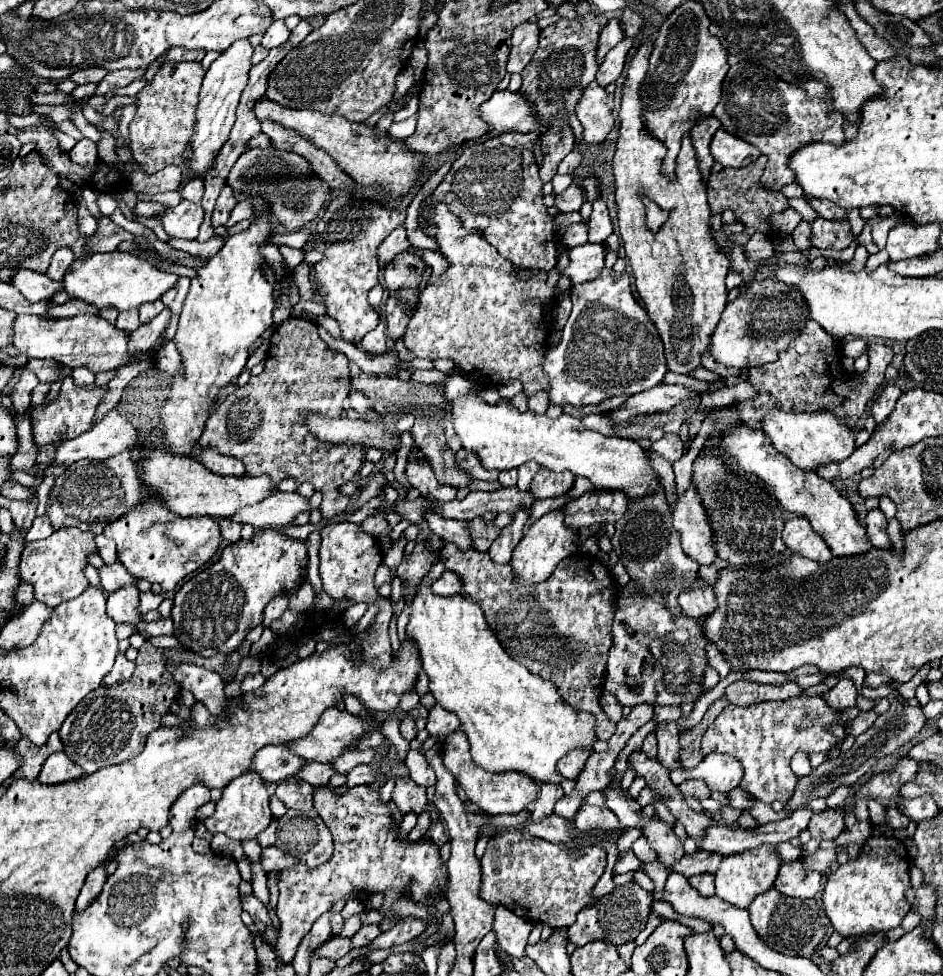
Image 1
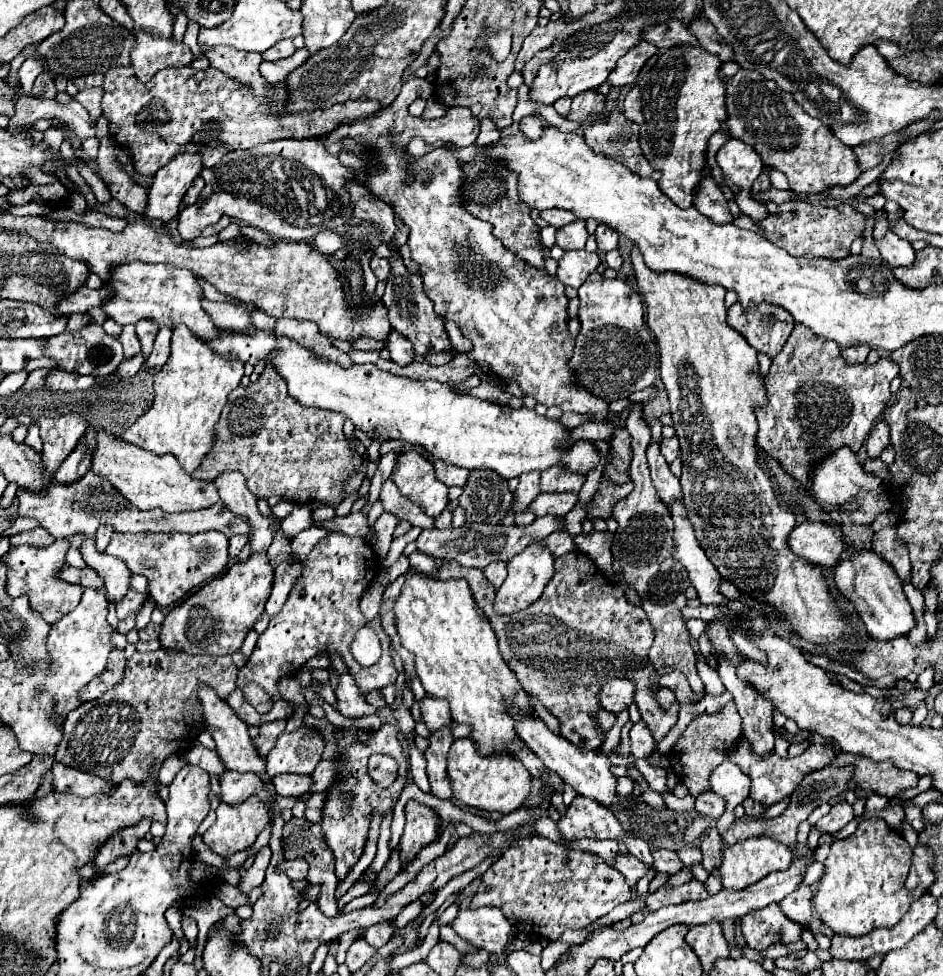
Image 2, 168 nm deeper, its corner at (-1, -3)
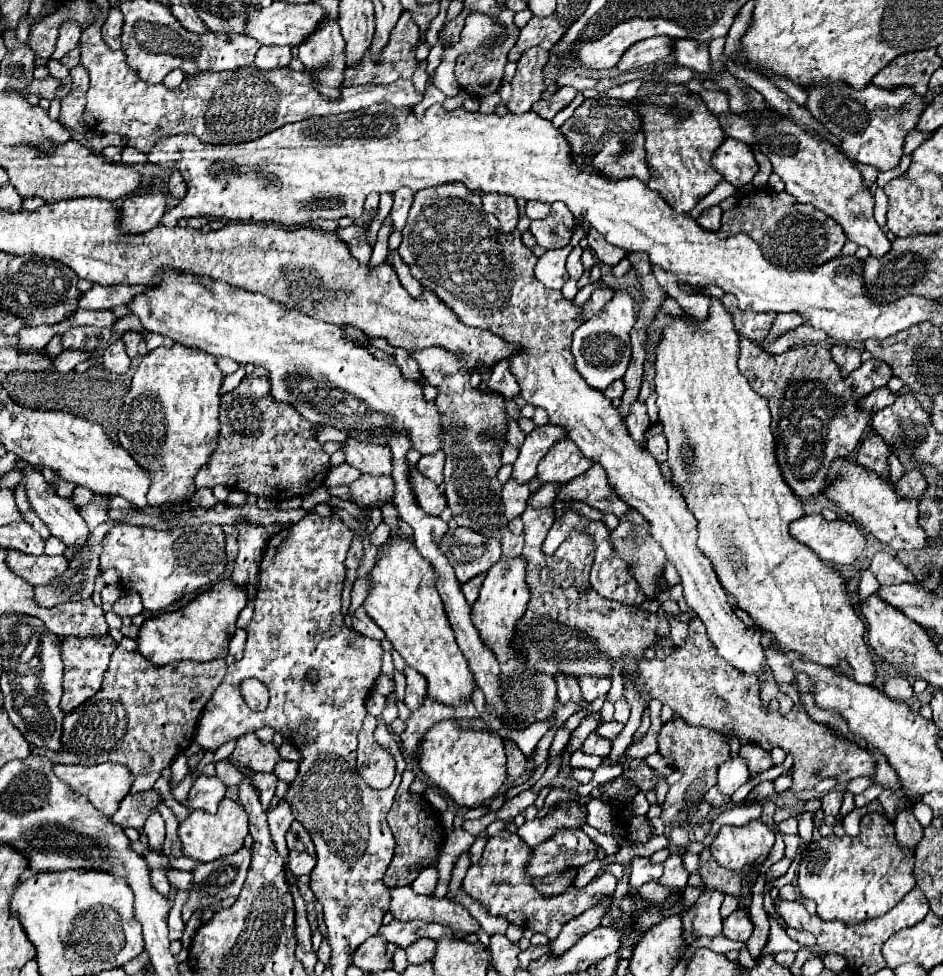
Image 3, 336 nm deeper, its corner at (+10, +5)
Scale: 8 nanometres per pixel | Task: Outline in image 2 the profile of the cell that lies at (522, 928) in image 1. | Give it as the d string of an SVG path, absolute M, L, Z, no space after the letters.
M495 908L459 910L451 928L475 948L483 948L493 956L501 956L509 944L513 926Z

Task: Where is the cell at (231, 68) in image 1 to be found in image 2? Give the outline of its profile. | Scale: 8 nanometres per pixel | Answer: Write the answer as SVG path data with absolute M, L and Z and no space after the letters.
M203 144L183 146L181 154L177 154L167 166L155 172L147 190L147 204L145 204L147 218L169 222L179 218L181 200L187 188L191 186L193 178L199 176L199 172L203 170L201 156L197 154L201 146Z

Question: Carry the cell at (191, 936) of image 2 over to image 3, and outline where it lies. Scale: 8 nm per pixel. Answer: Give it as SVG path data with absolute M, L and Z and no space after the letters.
M242 848L232 856L218 858L216 862L198 864L194 870L194 890L190 892L190 900L182 908L182 920L188 922L188 916L202 906L214 904L216 900L224 900L228 896L238 896L246 872L250 866L250 850Z

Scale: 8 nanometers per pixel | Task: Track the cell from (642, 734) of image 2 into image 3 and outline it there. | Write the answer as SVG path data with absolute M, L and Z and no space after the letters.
M612 720L612 722L604 722L604 724L600 724L600 728L596 730L596 734L600 734L602 738L608 738L608 740L614 740L614 738L620 734L622 728L624 728L624 724Z

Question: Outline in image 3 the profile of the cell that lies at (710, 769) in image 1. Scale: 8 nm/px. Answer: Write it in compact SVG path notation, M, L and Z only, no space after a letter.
M730 758L728 762L720 764L718 770L718 790L726 796L732 796L742 784L746 784L750 778L748 766L744 758Z

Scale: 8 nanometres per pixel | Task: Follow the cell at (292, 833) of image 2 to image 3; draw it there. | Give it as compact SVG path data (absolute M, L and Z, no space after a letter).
M296 820L292 822L292 826L286 834L286 842L288 842L290 850L300 850L300 852L308 852L308 854L316 856L316 850L314 850L314 844L312 844L312 838L310 838L308 830Z

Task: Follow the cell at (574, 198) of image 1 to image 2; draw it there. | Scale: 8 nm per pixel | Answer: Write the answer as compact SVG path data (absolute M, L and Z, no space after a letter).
M543 210L539 212L539 216L549 224L549 226L555 226L555 228L561 228L569 222L575 220L573 214L567 214L567 210Z

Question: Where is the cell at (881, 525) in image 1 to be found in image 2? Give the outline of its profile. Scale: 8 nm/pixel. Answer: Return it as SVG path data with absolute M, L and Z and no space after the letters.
M885 526L879 530L873 538L873 550L879 554L885 562L891 564L891 568L897 572L901 582L911 580L911 560L909 560L909 550L903 542L897 540L897 530L895 526Z

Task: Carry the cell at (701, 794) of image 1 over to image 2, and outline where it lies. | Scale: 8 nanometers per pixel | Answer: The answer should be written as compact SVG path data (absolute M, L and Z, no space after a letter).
M707 792L701 794L695 800L695 810L699 812L699 816L707 816L707 818L719 818L725 812L725 800L721 796L717 796L715 792Z

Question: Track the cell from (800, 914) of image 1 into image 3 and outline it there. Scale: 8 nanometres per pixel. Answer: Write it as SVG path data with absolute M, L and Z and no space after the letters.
M736 910L732 912L726 920L724 920L724 932L722 932L726 938L730 940L742 940L746 942L752 934L752 922L748 918L748 912L746 910Z

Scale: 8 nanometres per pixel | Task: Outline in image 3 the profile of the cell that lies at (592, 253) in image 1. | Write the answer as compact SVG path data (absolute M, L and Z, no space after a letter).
M564 246L560 250L548 250L540 262L536 264L534 272L536 278L546 286L546 288L562 288L564 282L568 280L568 272L566 272L566 258L572 252L570 246Z

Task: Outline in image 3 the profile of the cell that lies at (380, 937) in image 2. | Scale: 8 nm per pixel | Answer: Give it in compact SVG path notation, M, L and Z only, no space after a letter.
M392 920L388 926L380 926L378 934L386 938L388 942L394 942L402 948L408 948L408 944L420 940L420 938L442 938L442 936L454 936L448 928L438 924L426 924L426 922L396 922Z

